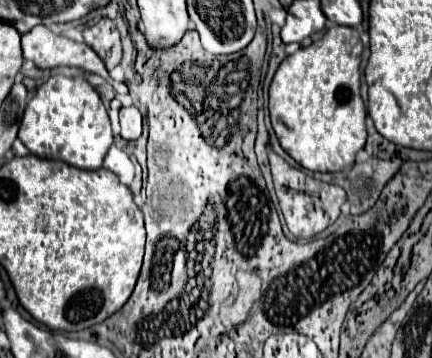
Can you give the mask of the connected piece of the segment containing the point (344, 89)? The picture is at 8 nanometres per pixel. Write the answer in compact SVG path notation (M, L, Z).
M333 25L323 39L309 47L301 47L297 53L289 55L277 69L269 87L269 111L271 125L277 133L281 147L305 169L319 173L345 171L355 163L355 155L365 147L367 127L365 127L365 103L361 99L361 53L363 43L353 27Z

